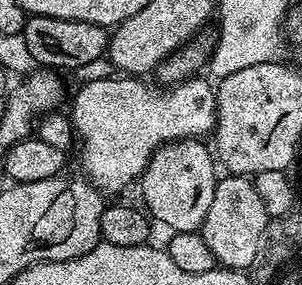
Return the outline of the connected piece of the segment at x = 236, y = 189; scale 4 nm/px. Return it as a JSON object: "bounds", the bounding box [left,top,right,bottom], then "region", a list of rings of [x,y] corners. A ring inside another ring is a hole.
{"bounds":[199,174,269,269],"region":[[[226,174],[217,180],[211,209],[207,209],[207,217],[199,233],[222,268],[248,269],[259,253],[261,238],[265,236],[265,226],[269,220],[269,213],[256,191],[254,180],[244,175]]]}

